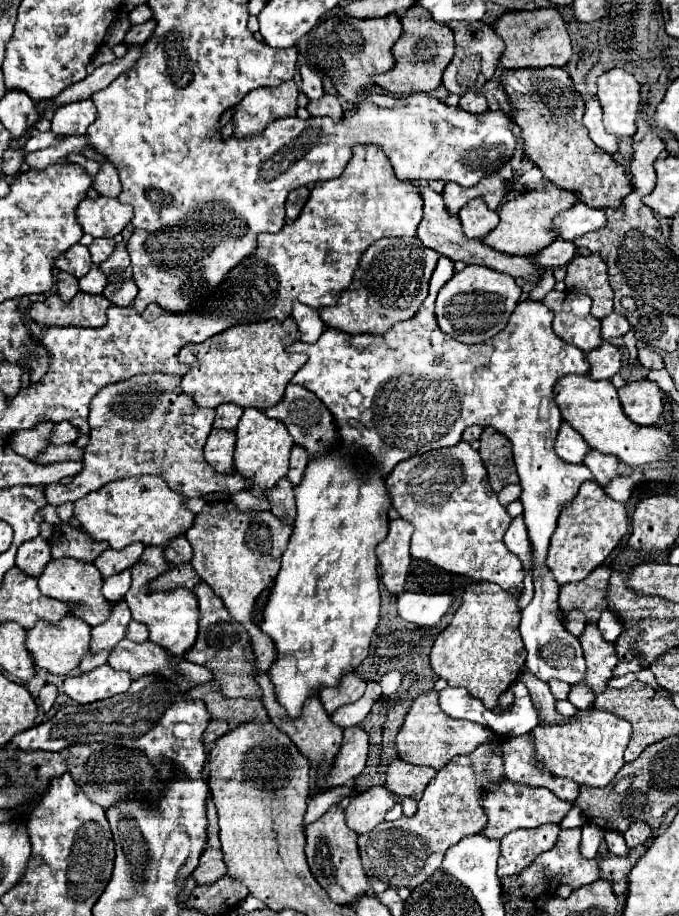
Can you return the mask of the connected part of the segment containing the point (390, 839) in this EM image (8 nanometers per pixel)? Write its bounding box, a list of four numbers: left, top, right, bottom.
[357,736,505,888]

